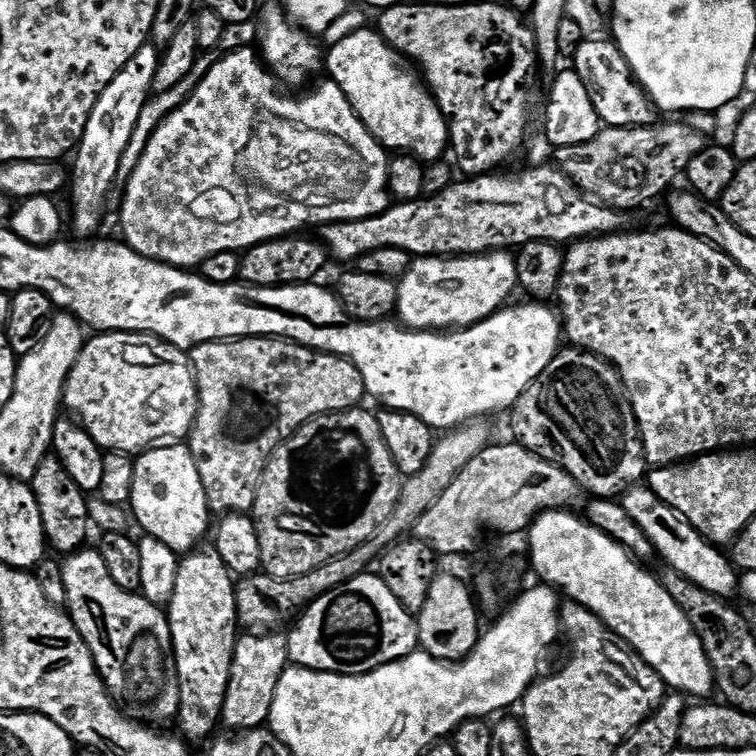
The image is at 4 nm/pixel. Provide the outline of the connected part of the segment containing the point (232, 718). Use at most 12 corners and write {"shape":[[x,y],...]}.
{"shape":[[280,630],[236,642],[223,727],[268,724],[289,667]]}

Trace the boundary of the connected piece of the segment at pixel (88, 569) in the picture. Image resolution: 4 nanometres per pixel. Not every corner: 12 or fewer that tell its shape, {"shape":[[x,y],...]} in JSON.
{"shape":[[99,551],[62,567],[66,611],[113,700],[180,714],[167,615],[122,590]]}

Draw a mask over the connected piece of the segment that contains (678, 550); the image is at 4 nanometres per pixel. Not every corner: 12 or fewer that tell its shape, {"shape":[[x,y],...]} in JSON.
{"shape":[[647,486],[623,493],[655,555],[711,596],[738,572]]}

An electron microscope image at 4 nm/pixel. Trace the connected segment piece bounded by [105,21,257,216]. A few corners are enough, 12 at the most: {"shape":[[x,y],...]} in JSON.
{"shape":[[257,23],[225,25],[219,47],[203,51],[187,77],[149,97],[107,194],[117,215],[146,143],[188,100],[223,53],[251,47]]}

